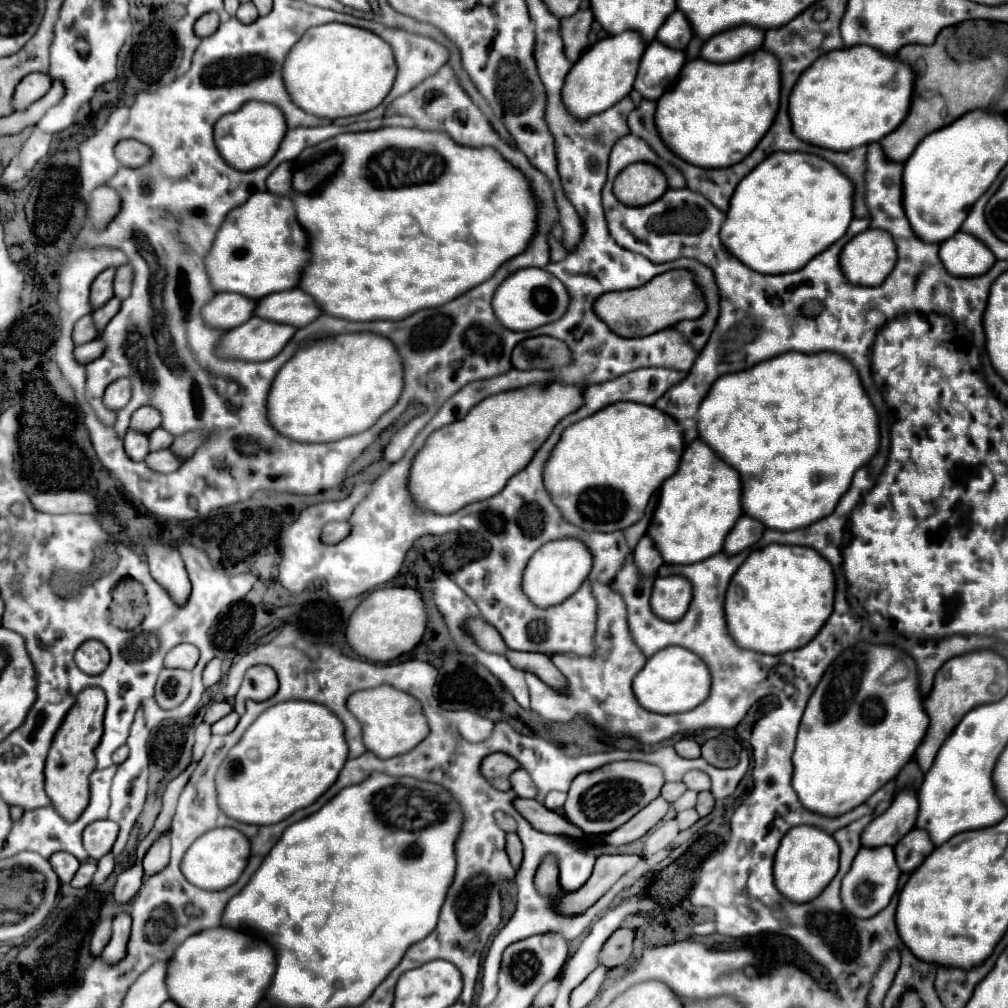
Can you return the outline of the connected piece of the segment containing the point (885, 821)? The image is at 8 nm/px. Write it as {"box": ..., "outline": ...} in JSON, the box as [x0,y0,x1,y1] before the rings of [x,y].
{"box":[862,788,918,846],"outline":[[[904,788],[896,794],[892,806],[876,816],[862,834],[862,846],[894,846],[904,834],[914,828],[914,818],[918,818],[918,790]]]}

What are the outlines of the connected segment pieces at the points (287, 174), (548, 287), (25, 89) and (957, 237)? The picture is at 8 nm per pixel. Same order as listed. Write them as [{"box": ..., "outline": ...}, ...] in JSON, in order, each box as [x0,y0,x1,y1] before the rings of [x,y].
[{"box":[266,162,294,194],"outline":[[[282,162],[266,180],[268,192],[290,194],[292,192],[292,172],[294,172],[294,164],[292,162]]]},{"box":[492,268,570,332],"outline":[[[522,268],[514,274],[510,274],[500,288],[494,294],[492,306],[496,312],[496,318],[514,332],[528,332],[534,328],[540,328],[544,324],[556,322],[558,318],[562,318],[568,310],[570,304],[570,294],[566,290],[566,286],[550,272],[542,270],[542,268]]]},{"box":[12,74,52,112],"outline":[[[30,74],[26,78],[20,80],[20,84],[14,90],[14,98],[12,98],[12,108],[14,112],[22,112],[24,108],[28,108],[30,104],[34,104],[38,98],[42,98],[52,86],[52,78],[46,74]]]},{"box":[940,232,996,276],"outline":[[[956,232],[952,238],[942,242],[940,260],[952,276],[980,276],[996,262],[992,250],[966,232]]]}]

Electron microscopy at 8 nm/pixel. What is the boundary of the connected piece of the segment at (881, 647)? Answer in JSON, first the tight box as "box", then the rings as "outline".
{"box":[792,642,930,816],"outline":[[[858,642],[858,646],[846,648],[828,666],[826,674],[822,676],[822,680],[814,688],[814,692],[808,700],[806,712],[802,716],[802,722],[800,722],[800,730],[798,730],[798,738],[796,738],[796,750],[794,750],[794,756],[792,756],[792,762],[794,762],[792,786],[794,786],[800,802],[804,804],[804,808],[808,808],[812,812],[818,812],[818,814],[824,814],[824,816],[840,816],[840,814],[856,808],[858,804],[864,804],[878,788],[882,788],[886,782],[894,780],[898,776],[898,772],[912,760],[916,748],[922,742],[922,736],[926,736],[928,722],[930,720],[928,720],[928,714],[924,710],[924,700],[922,700],[922,694],[920,694],[920,676],[918,676],[918,670],[916,670],[916,662],[904,650],[900,650],[896,646],[890,646],[890,644],[870,644],[870,642]]]}

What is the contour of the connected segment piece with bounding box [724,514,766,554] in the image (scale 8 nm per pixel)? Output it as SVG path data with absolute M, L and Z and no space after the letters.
M744 514L736 522L734 530L728 534L726 544L724 544L724 552L726 554L736 554L736 552L742 552L746 548L752 548L762 538L764 530L766 530L766 526L762 522Z

